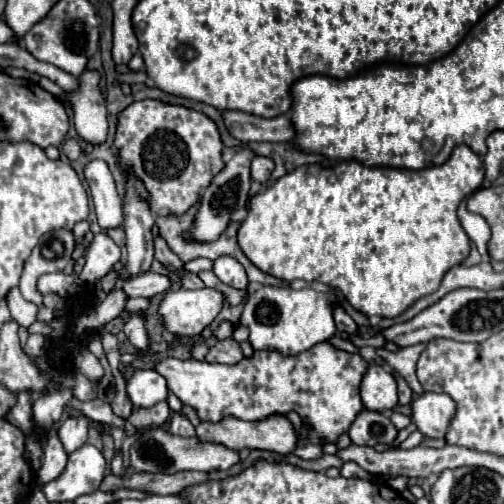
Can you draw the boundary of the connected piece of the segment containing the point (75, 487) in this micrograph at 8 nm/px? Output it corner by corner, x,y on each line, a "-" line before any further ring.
84,444
68,456
68,466
60,478
42,486
48,502
70,502
100,488
106,476
106,460
98,448

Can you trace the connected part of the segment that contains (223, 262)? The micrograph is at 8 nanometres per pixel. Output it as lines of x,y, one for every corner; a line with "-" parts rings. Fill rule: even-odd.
222,256
220,260
216,260
212,270
224,284
228,284
232,288
246,288
248,286
248,278
246,278
244,268
236,260
232,260
230,256

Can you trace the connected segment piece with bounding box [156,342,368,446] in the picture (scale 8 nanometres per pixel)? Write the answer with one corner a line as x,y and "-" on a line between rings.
318,342
296,356
264,350
242,358
238,364
162,358
156,370
168,380
168,388
182,404
196,410
202,422
216,424
228,416
256,422
278,412
296,412
304,422
306,440
322,446
324,442
336,444
348,432
352,420
364,410
360,382
368,370
368,362
360,354
338,350
330,342

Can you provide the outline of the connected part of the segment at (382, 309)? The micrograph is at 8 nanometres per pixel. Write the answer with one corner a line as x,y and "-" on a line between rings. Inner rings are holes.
460,144
452,150
450,158
440,164
440,166
430,166
430,168
422,168
418,172
412,170
396,170
396,168
368,168
356,160
346,160
340,164
332,164
332,166
320,166
320,164
306,164
300,166
288,174
284,174
282,178
278,178
270,188
266,188
264,192
256,194
250,200
250,210
246,220
240,224
238,228
238,246
242,248
242,252
246,254
246,258
260,268
262,272
276,276
280,280
292,282
292,280
318,280
334,290
340,290
346,300
362,314
366,316
382,316
382,318
396,318
398,314
402,314
408,306
412,306
418,298
436,292
436,288
442,282
442,276
456,264
462,264
470,252
470,240
466,236
466,232
462,230
458,218
456,218
456,210
458,204
472,192
476,192
482,186
484,180
484,164
480,162
480,158
466,146

